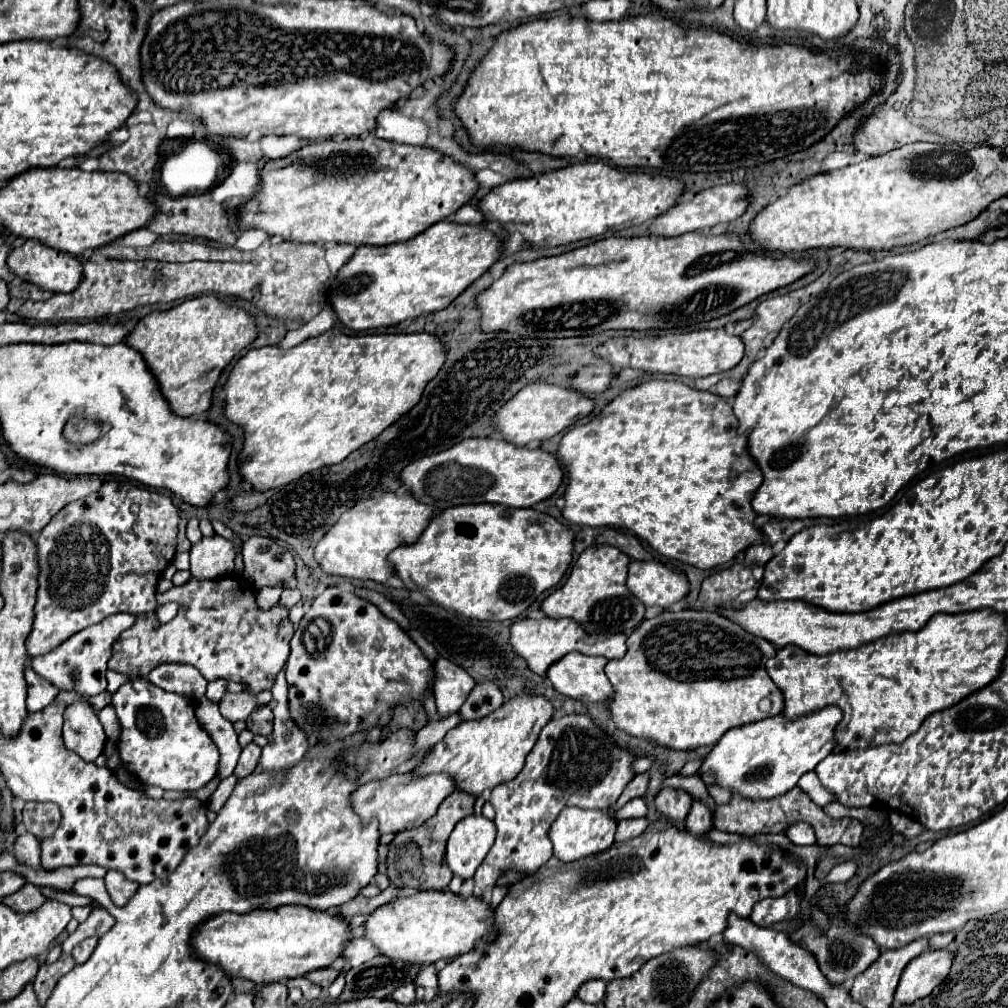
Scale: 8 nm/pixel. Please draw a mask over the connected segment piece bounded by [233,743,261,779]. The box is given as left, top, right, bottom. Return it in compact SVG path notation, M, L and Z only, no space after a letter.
M249 743L249 745L241 751L241 757L239 757L239 763L237 763L233 775L239 777L239 779L243 779L243 777L247 777L249 773L253 773L255 767L257 767L257 763L259 763L259 755L261 755L261 747L255 745L255 743Z

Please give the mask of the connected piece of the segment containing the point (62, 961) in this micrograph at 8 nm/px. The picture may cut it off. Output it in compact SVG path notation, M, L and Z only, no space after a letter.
M61 955L55 963L43 963L43 965L39 967L39 973L37 973L37 979L35 979L33 987L35 987L35 993L37 993L41 1005L49 999L49 995L53 993L57 981L59 981L65 973L69 973L75 965L77 965L77 963L75 963L73 955Z

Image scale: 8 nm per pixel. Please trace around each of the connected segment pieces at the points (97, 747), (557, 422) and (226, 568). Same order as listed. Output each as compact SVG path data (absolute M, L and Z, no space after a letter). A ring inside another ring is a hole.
M77 701L65 709L63 741L83 761L95 761L103 753L107 737L89 703Z
M533 383L525 389L521 389L515 395L515 399L511 399L509 403L505 403L501 407L501 411L495 417L495 427L507 441L521 447L533 439L551 439L553 435L557 435L565 427L569 427L573 421L577 421L581 415L591 413L593 405L595 403L579 391L571 391L565 387L547 385L547 383ZM563 401L567 401L565 409L561 409Z
M211 535L203 537L197 545L191 547L191 575L197 579L217 579L233 573L233 559L237 555L235 545L221 537Z

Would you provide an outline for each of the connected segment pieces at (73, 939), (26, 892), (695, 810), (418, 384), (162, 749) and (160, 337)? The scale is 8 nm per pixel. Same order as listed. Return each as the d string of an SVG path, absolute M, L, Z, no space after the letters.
M95 907L95 909L91 911L91 915L87 917L87 921L79 923L77 931L71 933L71 935L63 941L63 953L71 953L71 949L73 949L77 943L81 943L83 939L87 939L87 937L93 937L93 935L101 937L101 935L105 935L113 925L115 925L115 917L113 917L107 909Z
M25 883L19 891L15 891L13 895L7 895L3 897L1 901L3 905L11 907L13 911L19 911L19 913L27 913L27 911L33 911L35 907L41 907L45 903L45 897L41 895L41 891L31 885L31 883Z
M693 801L693 805L691 805L691 811L689 811L689 815L687 815L687 819L685 819L685 825L687 825L687 831L691 833L691 835L695 835L695 837L699 837L699 839L703 839L705 837L705 833L713 827L713 817L711 817L711 811L709 811L709 807L703 803L703 801Z
M331 327L323 335L309 337L303 343L281 349L267 345L251 349L237 361L225 383L225 417L245 431L245 445L239 455L239 469L245 483L257 491L283 487L301 475L341 463L351 451L369 443L401 415L411 411L423 395L423 387L439 373L447 359L447 347L429 333L413 335L345 335Z
M135 677L113 695L113 707L123 727L121 761L131 777L165 791L197 791L217 775L219 751L209 733L199 727L193 699L161 691L147 679Z
M203 295L203 297L183 301L181 305L173 307L169 311L155 311L155 313L147 315L129 333L127 345L137 349L145 357L145 361L147 361L151 373L157 377L161 391L167 397L171 409L183 417L199 417L211 407L213 389L219 381L221 371L231 363L231 359L241 349L249 347L257 339L257 333L259 331L255 327L253 317L245 309L227 305L217 295Z

